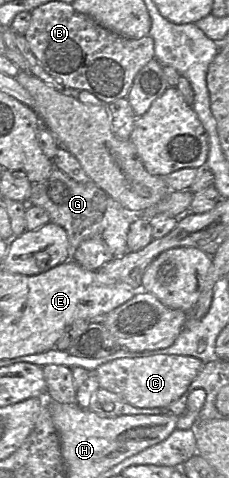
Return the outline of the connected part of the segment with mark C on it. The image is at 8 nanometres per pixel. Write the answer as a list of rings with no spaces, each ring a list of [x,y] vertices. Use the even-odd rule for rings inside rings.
[[[153,355],[144,358],[123,358],[106,362],[90,372],[98,381],[99,388],[120,396],[125,403],[139,408],[163,408],[176,402],[189,388],[202,369],[203,363],[196,357],[180,355]]]

